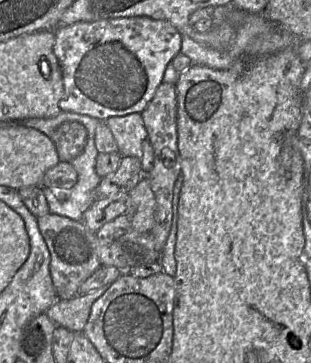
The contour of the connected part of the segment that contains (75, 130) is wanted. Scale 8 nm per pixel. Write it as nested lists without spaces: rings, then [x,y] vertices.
[[[66,122],[61,124],[49,138],[56,147],[60,161],[70,163],[83,152],[88,132],[79,122]]]

